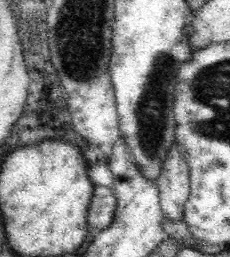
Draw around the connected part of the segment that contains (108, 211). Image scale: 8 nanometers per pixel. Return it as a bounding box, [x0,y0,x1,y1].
[88,185,117,232]

